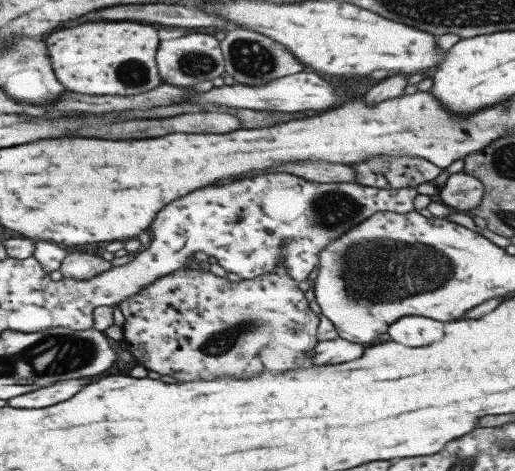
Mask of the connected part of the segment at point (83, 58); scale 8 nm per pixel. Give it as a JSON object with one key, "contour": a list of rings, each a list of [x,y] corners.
{"contour":[[[87,22],[49,34],[47,46],[53,70],[71,92],[97,96],[129,96],[163,84],[155,60],[159,36],[153,26],[135,22]]]}

